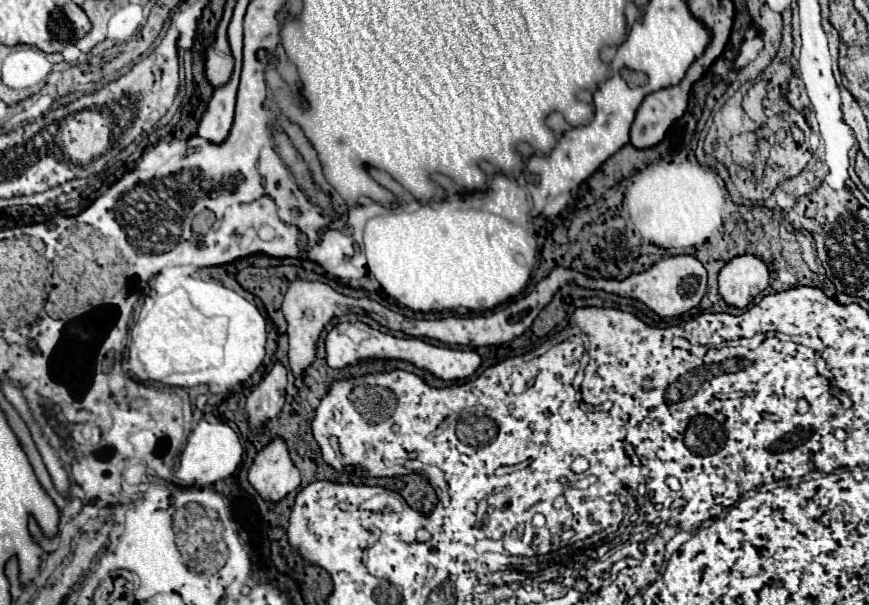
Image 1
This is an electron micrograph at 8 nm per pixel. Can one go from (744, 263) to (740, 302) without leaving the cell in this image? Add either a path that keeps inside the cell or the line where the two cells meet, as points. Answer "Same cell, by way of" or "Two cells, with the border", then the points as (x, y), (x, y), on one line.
Same cell, by way of (738, 283)

